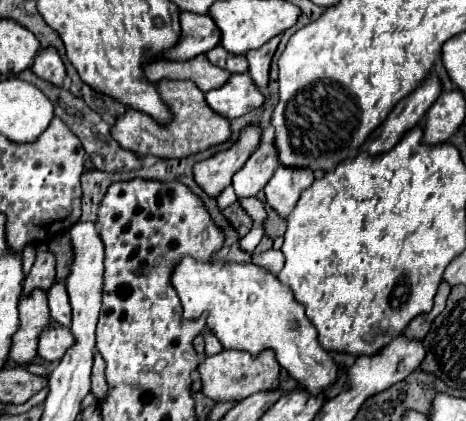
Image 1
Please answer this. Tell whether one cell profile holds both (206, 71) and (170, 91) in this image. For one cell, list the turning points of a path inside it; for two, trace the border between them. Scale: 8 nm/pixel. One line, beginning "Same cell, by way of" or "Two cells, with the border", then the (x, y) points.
Two cells, with the border (155, 83), (161, 82), (165, 79), (173, 81), (193, 80), (198, 85), (198, 88), (200, 88), (200, 90), (203, 93), (205, 93)

